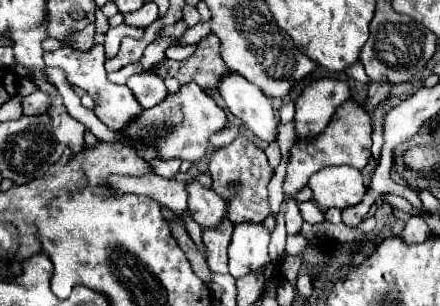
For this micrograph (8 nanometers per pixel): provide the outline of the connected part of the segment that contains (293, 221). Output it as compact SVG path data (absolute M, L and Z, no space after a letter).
M295 199L289 201L289 209L287 209L287 215L285 215L285 221L287 221L287 233L289 233L289 235L301 233L301 225L303 225L305 221L303 221L303 217L301 217L299 205L295 205Z

